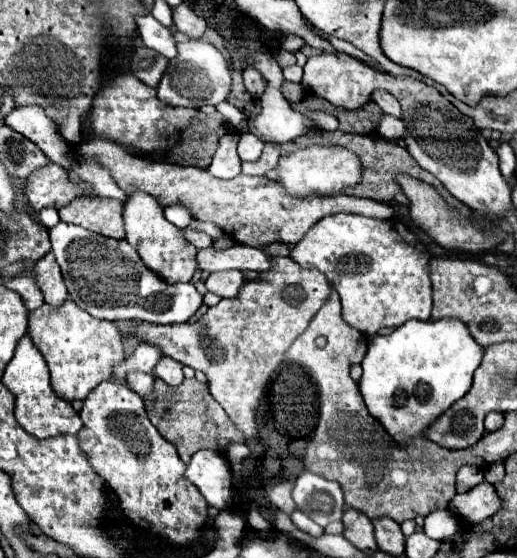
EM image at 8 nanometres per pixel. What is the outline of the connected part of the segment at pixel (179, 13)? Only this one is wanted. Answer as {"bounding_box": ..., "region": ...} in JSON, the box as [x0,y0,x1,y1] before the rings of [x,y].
{"bounding_box":[172,3,208,39],"region":[[[180,3],[180,7],[172,9],[172,21],[180,33],[186,33],[194,39],[200,39],[204,35],[204,31],[208,29],[206,21],[202,17],[198,17],[186,3]]]}

